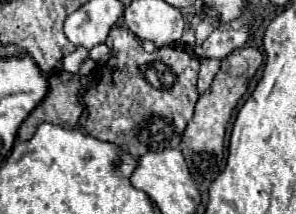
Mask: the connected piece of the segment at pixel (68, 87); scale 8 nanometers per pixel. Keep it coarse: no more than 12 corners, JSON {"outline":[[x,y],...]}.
{"outline":[[51,74],[47,96],[23,120],[29,140],[43,122],[75,126],[83,112],[79,74]]}

